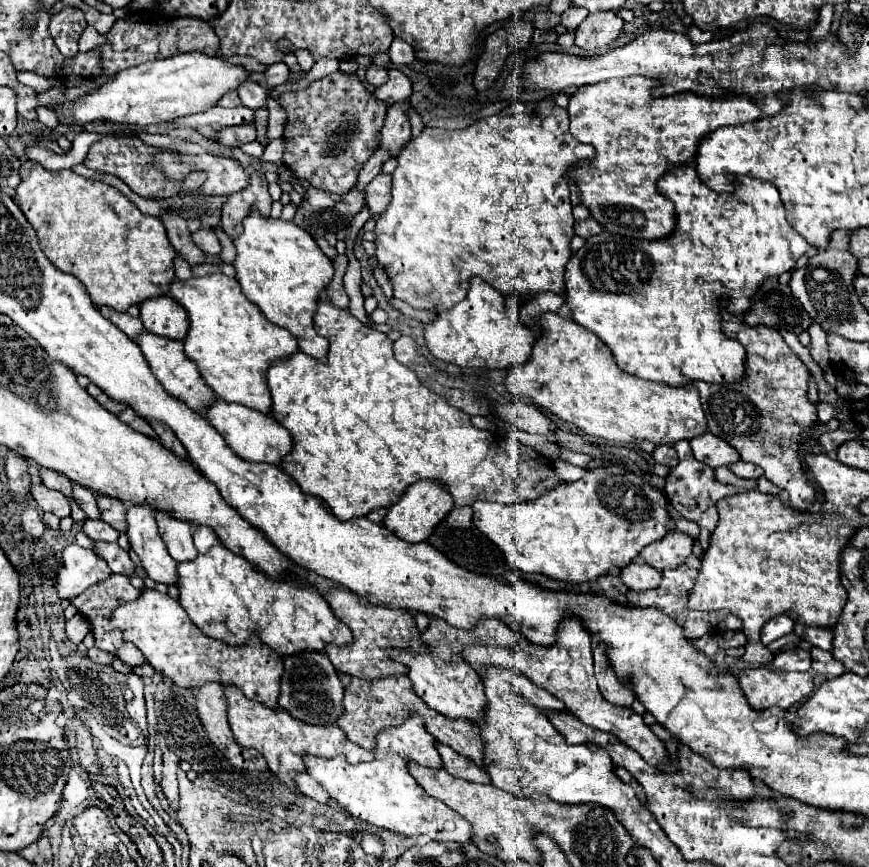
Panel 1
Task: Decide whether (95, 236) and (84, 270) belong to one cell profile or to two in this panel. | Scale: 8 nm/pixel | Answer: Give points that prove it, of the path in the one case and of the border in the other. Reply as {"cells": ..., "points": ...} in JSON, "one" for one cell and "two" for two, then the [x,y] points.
{"cells":"one","points":[[92,253]]}

